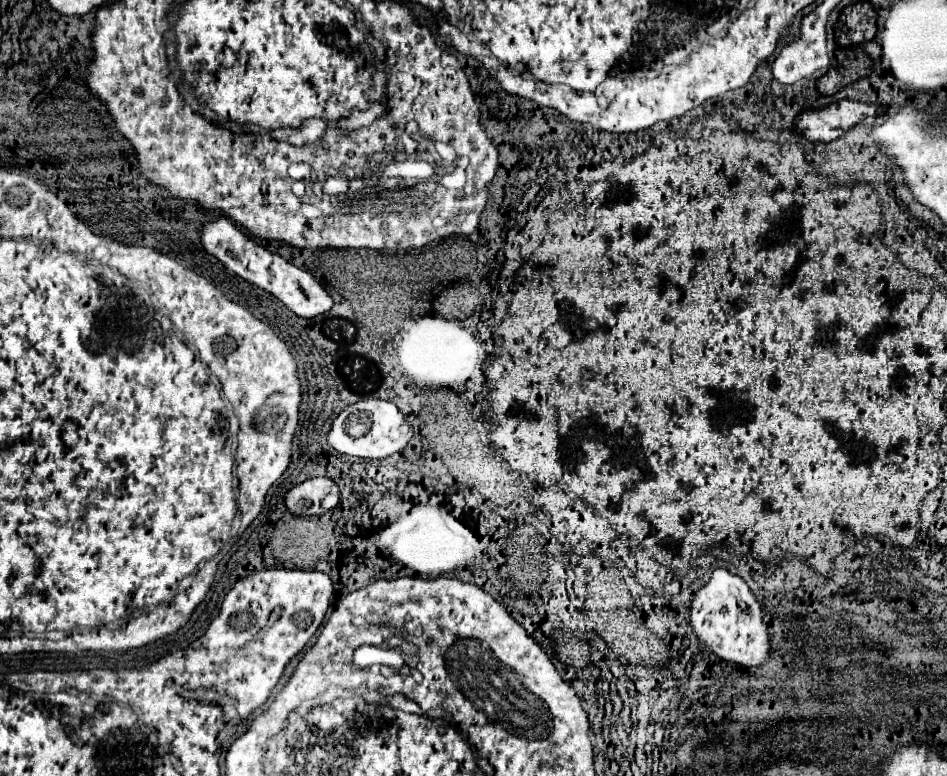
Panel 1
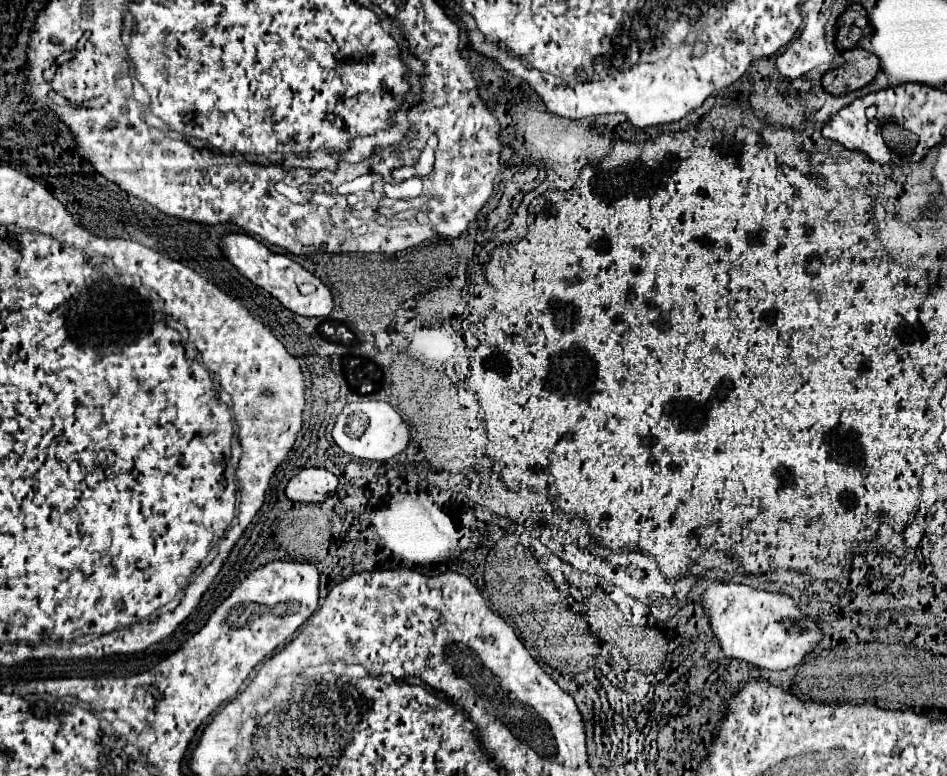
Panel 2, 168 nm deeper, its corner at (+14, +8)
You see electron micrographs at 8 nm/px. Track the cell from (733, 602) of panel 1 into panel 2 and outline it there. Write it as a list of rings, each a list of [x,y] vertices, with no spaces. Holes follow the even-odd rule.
[[[716,580],[704,590],[702,608],[724,656],[744,660],[758,668],[792,668],[800,660],[804,660],[804,656],[812,652],[812,648],[820,640],[820,628],[812,620],[804,620],[802,612],[786,594],[762,592],[744,584]],[[792,618],[800,618],[800,626],[792,624]]]

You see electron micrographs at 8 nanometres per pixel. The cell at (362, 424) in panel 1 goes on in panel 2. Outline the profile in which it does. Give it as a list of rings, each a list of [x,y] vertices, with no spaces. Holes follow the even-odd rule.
[[[368,400],[368,402],[352,402],[344,406],[332,428],[332,438],[346,454],[366,460],[390,460],[406,448],[410,440],[410,432],[408,432],[408,424],[400,418],[400,414],[390,404],[380,400]]]

